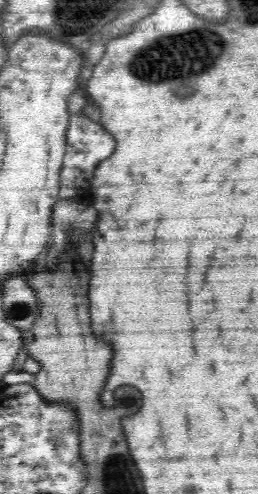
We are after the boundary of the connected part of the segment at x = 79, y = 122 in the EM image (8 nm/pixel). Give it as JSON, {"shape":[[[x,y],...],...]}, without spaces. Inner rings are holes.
{"shape":[[[70,113],[66,139],[65,155],[59,177],[59,200],[74,200],[79,199],[80,191],[90,187],[97,164],[108,155],[112,155],[114,137],[110,137],[97,117],[87,118],[82,113],[80,115]]]}

